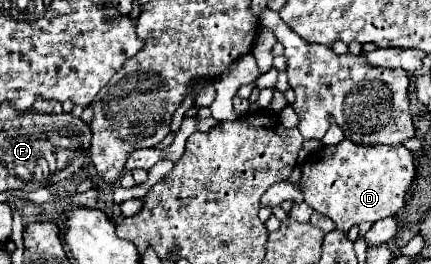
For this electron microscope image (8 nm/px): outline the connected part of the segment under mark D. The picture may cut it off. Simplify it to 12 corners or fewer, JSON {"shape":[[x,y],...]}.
{"shape":[[321,146],[305,202],[347,232],[395,216],[413,176],[405,146]]}

